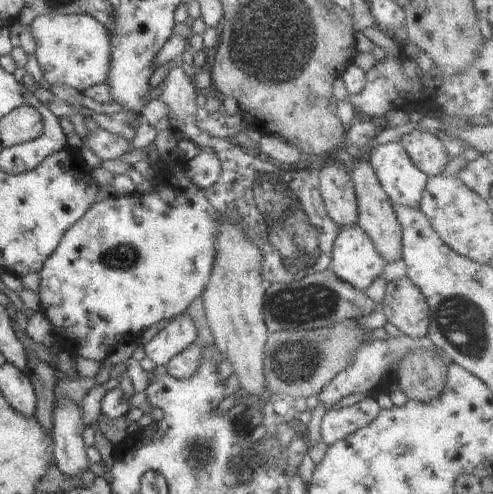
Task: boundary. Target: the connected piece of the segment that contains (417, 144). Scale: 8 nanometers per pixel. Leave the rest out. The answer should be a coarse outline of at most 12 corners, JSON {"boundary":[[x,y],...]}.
{"boundary":[[424,128],[398,142],[429,177],[450,159],[436,133]]}

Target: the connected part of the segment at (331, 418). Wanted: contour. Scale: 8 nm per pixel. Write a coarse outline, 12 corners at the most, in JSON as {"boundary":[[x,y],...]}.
{"boundary":[[377,399],[328,410],[320,424],[331,445],[368,426],[380,411]]}

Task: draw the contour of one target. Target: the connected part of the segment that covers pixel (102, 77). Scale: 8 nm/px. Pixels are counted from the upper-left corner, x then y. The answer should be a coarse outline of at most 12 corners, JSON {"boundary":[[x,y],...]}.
{"boundary":[[48,12],[28,27],[47,82],[106,82],[112,44],[93,16]]}

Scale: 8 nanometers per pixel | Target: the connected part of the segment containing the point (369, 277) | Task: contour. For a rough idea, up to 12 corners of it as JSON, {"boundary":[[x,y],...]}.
{"boundary":[[360,224],[344,225],[330,270],[364,292],[387,263]]}

